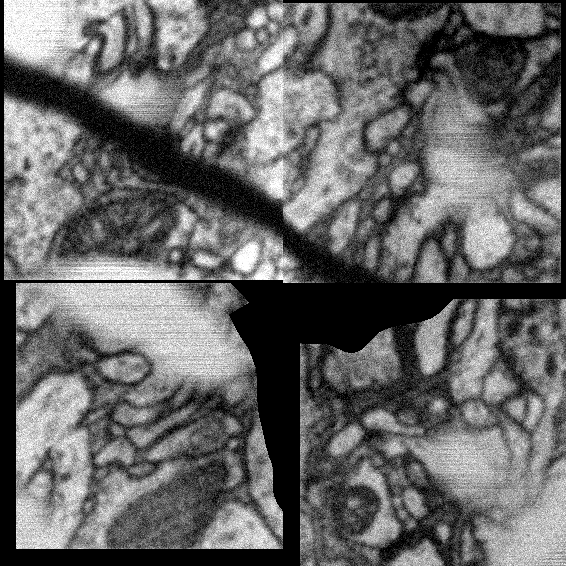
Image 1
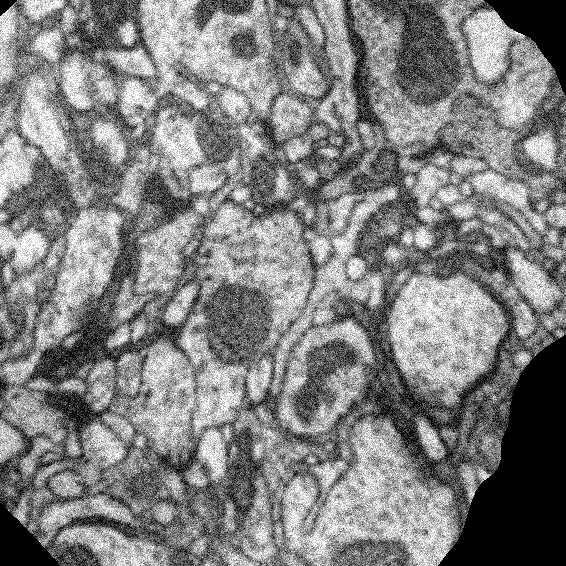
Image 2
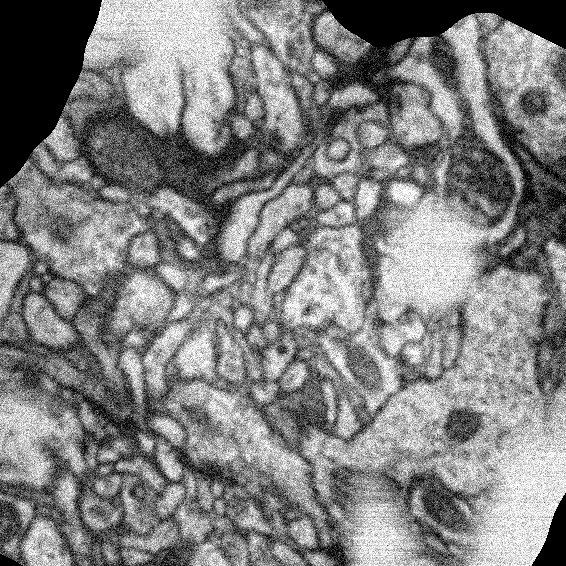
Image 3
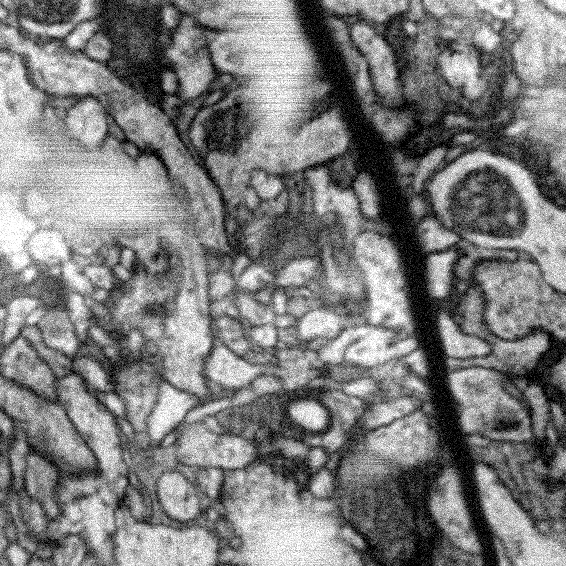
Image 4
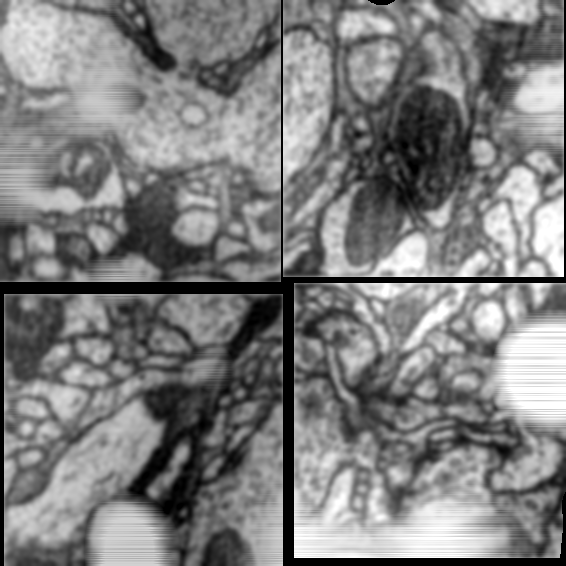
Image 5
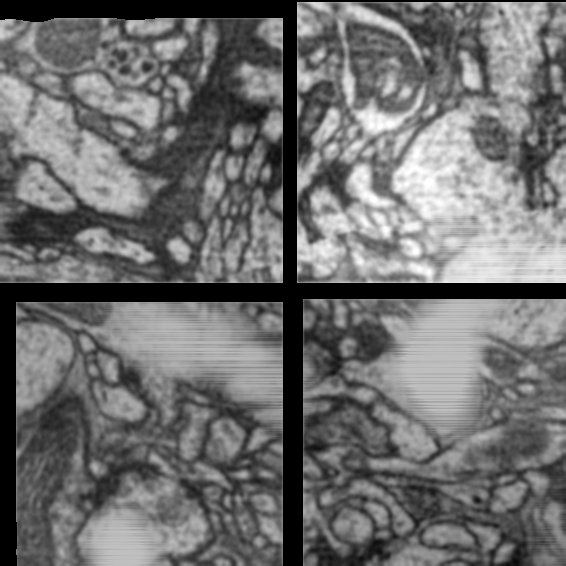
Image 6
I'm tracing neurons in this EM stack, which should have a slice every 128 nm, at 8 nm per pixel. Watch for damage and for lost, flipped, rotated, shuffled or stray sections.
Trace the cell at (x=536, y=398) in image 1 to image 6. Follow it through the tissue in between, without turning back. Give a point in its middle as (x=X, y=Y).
(x=94, y=90)

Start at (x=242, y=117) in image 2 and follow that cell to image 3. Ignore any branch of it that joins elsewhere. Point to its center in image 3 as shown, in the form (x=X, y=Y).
(x=275, y=216)

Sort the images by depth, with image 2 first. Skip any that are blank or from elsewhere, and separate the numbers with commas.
2, 4, 3, 6, 5, 1

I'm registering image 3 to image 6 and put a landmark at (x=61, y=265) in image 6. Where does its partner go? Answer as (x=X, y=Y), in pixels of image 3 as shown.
(x=121, y=208)

